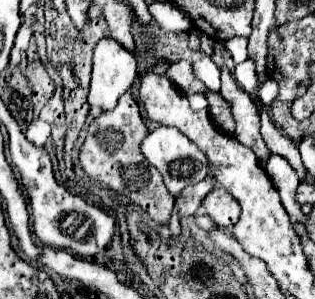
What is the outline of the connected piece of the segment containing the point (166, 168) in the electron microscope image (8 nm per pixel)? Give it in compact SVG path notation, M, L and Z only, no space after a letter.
M161 125L161 127L153 129L153 131L145 137L141 149L143 149L145 159L147 159L153 167L157 167L157 169L161 171L167 189L169 189L171 193L175 193L175 195L179 195L187 185L203 181L203 179L207 177L207 173L209 173L209 161L207 161L205 153L203 153L193 141L189 141L179 129L175 129L175 127L163 127L163 125Z

